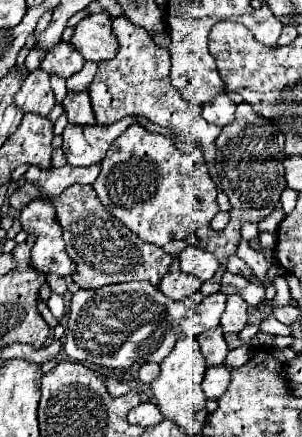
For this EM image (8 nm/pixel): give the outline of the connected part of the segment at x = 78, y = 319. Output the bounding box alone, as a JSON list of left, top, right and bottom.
[63,281,227,369]

